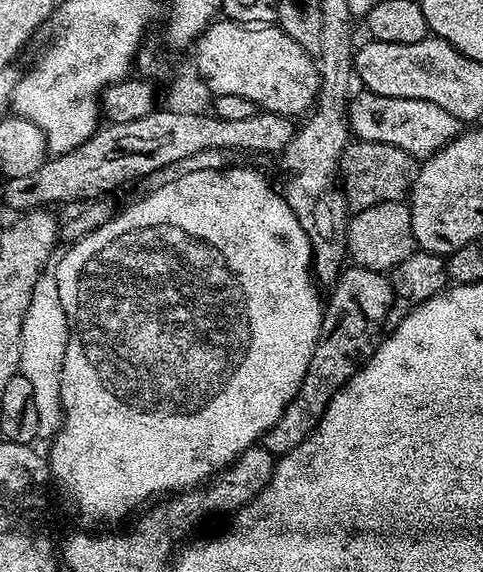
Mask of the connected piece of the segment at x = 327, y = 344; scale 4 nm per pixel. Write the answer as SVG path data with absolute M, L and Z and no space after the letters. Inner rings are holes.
M351 265L349 268L343 269L339 274L336 285L333 287L334 295L328 298L328 305L324 310L324 318L328 323L328 329L325 331L324 337L319 341L318 347L314 350L312 360L308 364L308 372L304 376L304 380L300 384L300 388L296 392L296 396L284 408L284 412L280 416L280 420L276 420L276 424L272 424L272 428L268 428L266 435L260 439L260 444L264 449L272 455L281 456L292 452L292 448L296 448L299 444L318 427L318 421L324 416L324 412L328 408L328 404L332 400L332 396L336 396L336 392L345 382L357 372L359 366L366 362L374 352L376 338L370 335L370 318L366 314L385 315L388 306L384 301L382 303L382 290L378 286L374 286L369 290L366 287L366 278L368 271L363 266Z

